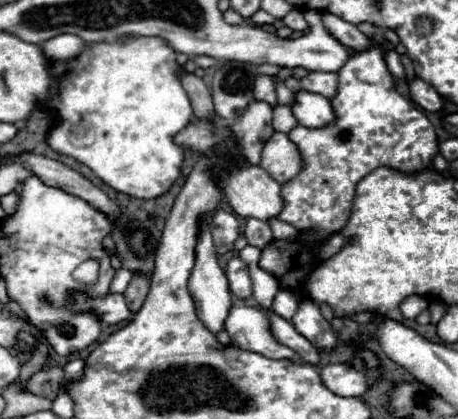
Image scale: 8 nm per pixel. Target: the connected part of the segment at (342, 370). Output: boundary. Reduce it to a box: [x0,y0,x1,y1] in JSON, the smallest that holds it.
[321,363,369,397]

